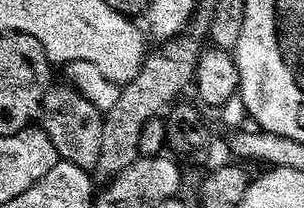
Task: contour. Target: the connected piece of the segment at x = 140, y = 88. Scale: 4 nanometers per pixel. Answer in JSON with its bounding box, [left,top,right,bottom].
[95,34,203,181]

